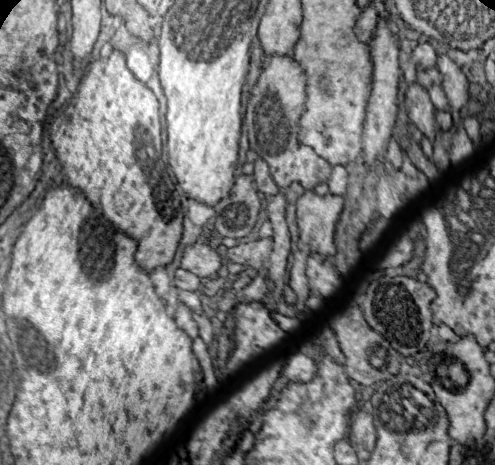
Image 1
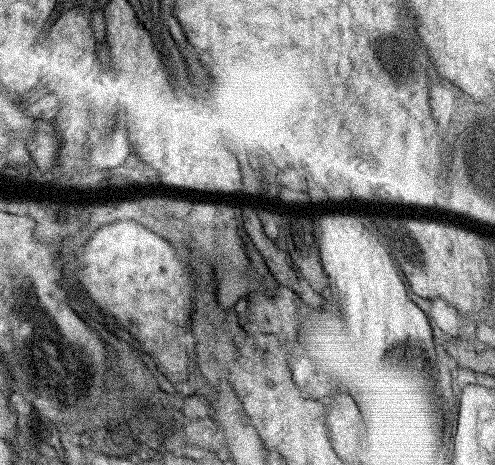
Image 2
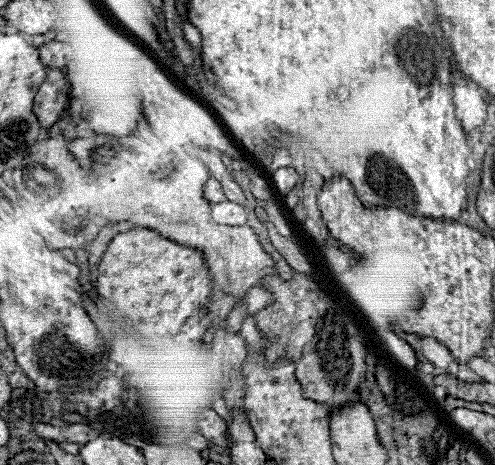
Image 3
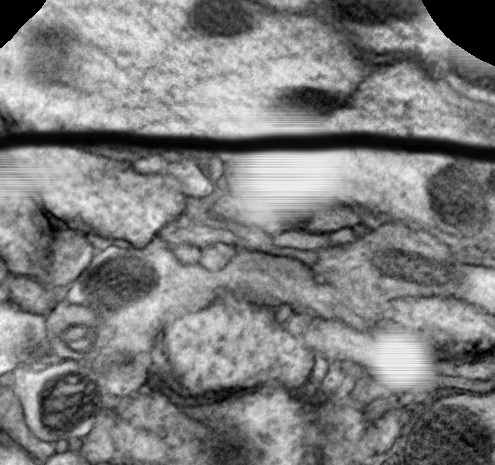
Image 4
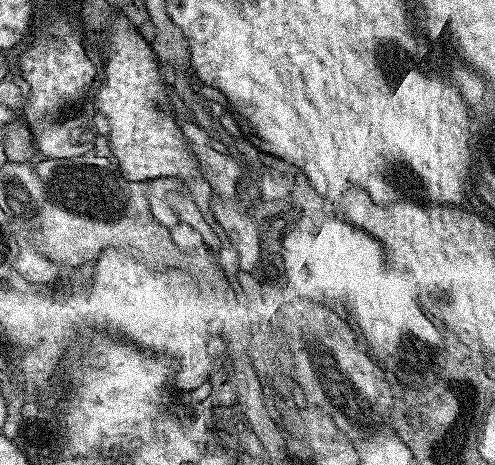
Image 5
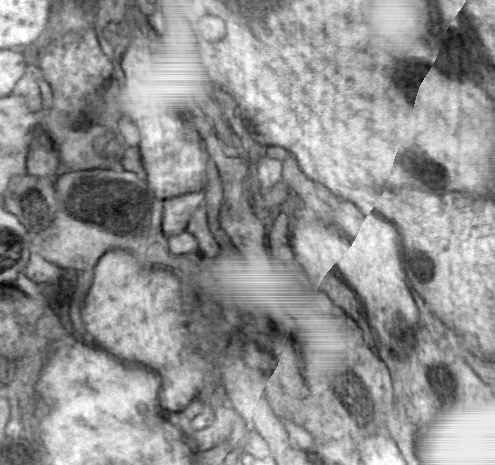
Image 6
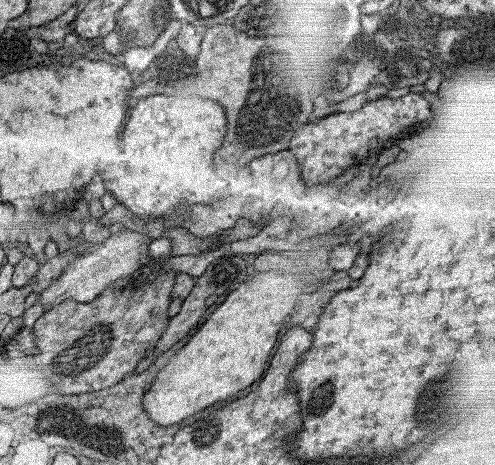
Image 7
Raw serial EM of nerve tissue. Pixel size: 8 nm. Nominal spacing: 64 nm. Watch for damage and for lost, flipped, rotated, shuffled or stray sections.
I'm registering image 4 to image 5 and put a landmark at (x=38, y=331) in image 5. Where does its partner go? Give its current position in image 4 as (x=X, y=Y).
(x=163, y=444)

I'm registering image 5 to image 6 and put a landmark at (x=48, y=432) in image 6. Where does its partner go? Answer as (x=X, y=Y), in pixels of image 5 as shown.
(x=65, y=412)

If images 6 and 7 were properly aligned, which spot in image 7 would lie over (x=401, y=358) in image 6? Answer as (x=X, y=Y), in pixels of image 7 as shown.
(x=125, y=400)

